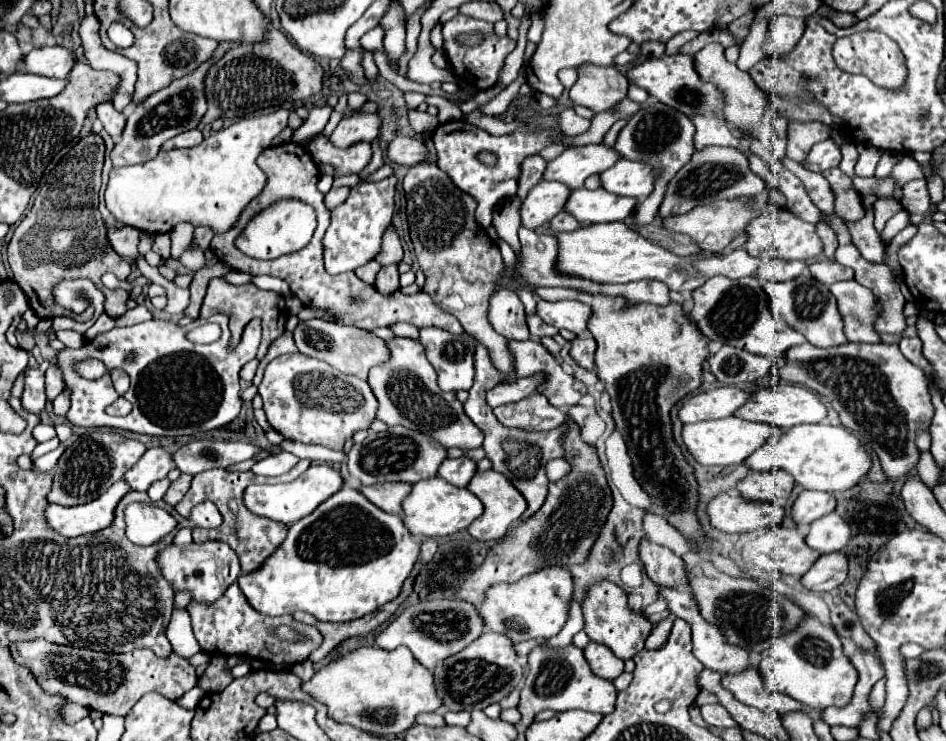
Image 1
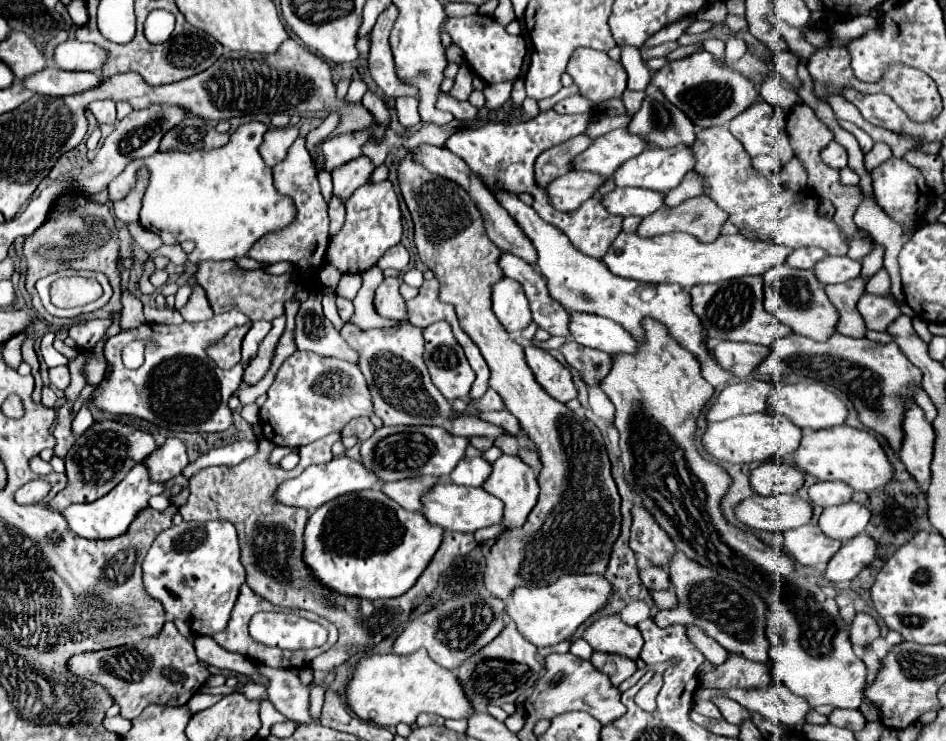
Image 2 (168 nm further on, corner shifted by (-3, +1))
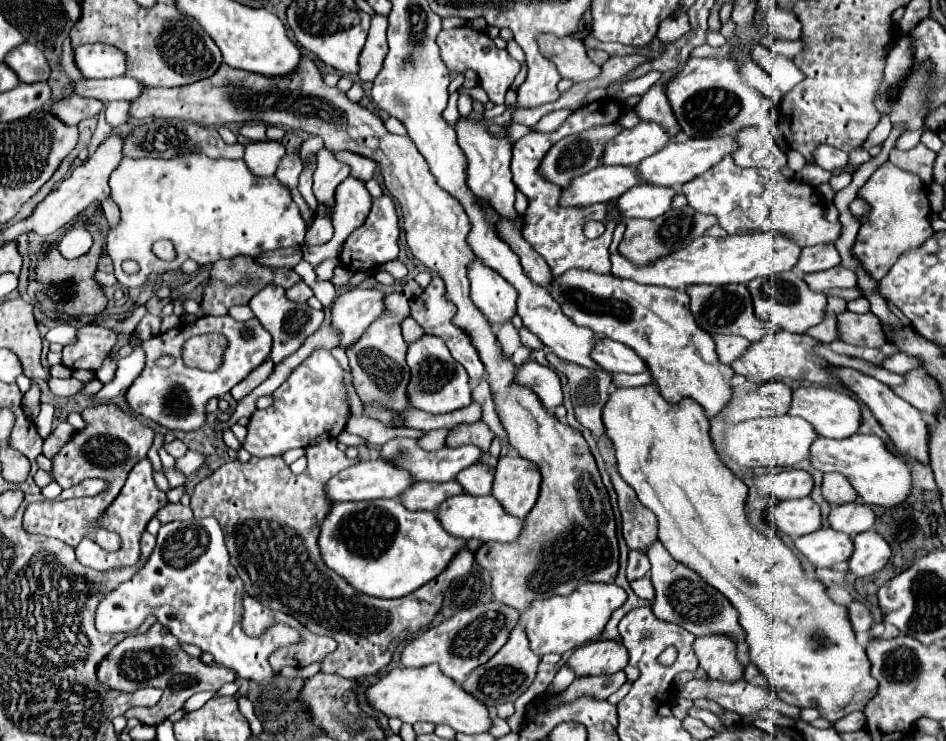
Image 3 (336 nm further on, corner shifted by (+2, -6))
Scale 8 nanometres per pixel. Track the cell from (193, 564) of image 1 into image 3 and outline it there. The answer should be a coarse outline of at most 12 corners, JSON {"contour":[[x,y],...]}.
{"contour":[[213,518],[169,522],[95,610],[103,634],[153,614],[269,692],[297,630],[241,628],[243,582]]}

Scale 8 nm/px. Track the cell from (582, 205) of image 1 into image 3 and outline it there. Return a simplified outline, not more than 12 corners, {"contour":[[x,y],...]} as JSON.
{"contour":[[639,184],[619,196],[623,218],[671,210],[675,188]]}

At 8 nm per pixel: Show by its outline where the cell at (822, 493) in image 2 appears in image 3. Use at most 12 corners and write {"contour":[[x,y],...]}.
{"contour":[[825,474],[823,496],[835,504],[857,500],[841,474]]}

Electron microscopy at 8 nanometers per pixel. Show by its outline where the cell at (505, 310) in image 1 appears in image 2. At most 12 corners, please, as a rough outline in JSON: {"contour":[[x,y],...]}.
{"contour":[[492,287],[492,307],[508,333],[532,323],[522,287]]}

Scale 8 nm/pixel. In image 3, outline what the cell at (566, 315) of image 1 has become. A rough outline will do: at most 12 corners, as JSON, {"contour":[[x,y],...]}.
{"contour":[[599,340],[591,358],[611,374],[639,374],[647,364],[631,348]]}

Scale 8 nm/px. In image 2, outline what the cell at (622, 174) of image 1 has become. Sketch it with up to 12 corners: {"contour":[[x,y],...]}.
{"contour":[[648,147],[614,173],[616,187],[668,193],[694,167],[690,147]]}

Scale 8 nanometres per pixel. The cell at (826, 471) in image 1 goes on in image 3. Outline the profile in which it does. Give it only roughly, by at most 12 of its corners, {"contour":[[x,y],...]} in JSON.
{"contour":[[819,436],[811,462],[841,472],[869,506],[893,508],[911,466],[879,436]]}

